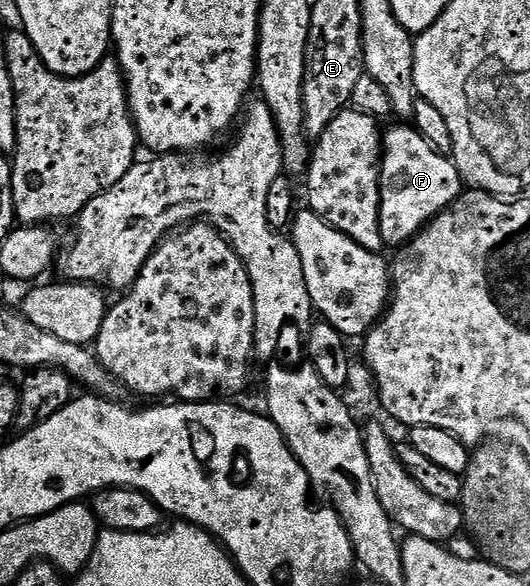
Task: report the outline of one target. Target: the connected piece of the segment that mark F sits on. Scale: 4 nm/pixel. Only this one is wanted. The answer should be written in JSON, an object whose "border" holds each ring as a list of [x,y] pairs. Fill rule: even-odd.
{"border":[[[398,125],[385,132],[383,136],[383,157],[381,169],[381,215],[380,231],[383,244],[393,249],[409,243],[418,233],[446,207],[455,202],[464,190],[462,178],[459,177],[453,160],[439,154],[428,145],[427,139],[419,134],[417,128],[410,125]]]}

